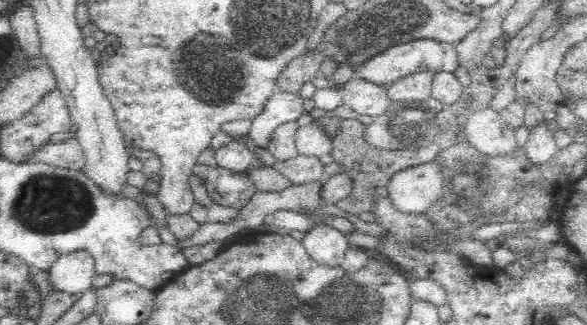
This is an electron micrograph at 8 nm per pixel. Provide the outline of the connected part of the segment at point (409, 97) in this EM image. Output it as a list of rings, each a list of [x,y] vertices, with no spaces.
[[[423,69],[404,78],[398,79],[395,84],[389,84],[387,94],[394,101],[417,101],[426,103],[432,97],[434,69]]]

